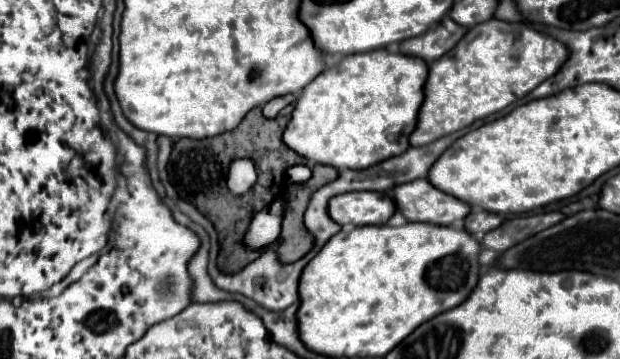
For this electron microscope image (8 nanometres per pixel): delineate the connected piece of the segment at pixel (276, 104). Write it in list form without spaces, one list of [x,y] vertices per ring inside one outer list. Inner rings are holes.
[[[285,95],[285,97],[279,97],[279,99],[273,99],[269,101],[265,107],[263,107],[263,115],[265,117],[277,117],[277,113],[287,107],[289,103],[295,103],[295,95]]]

